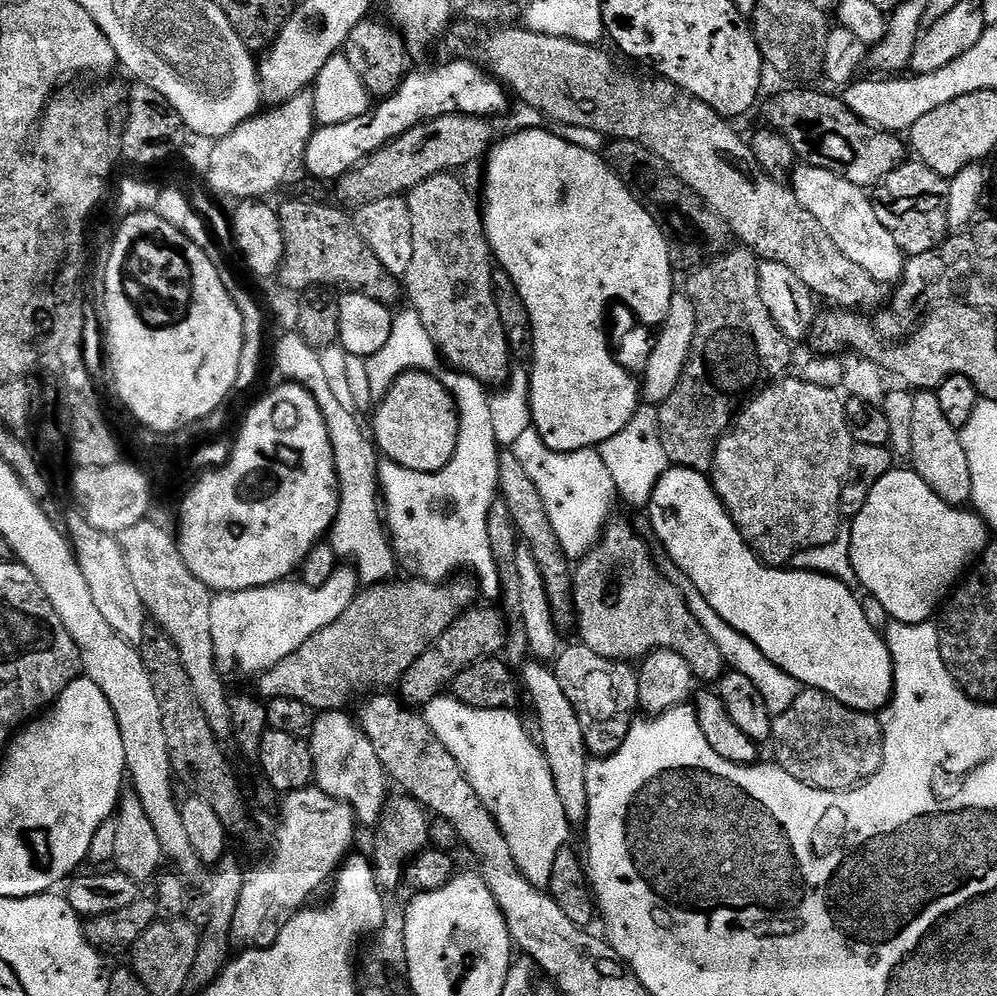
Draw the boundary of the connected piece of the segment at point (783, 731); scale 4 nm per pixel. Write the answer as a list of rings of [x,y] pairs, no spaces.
[[[813,688],[801,690],[794,706],[773,719],[770,744],[776,747],[775,763],[786,770],[786,774],[806,786],[827,792],[848,792],[852,788],[859,788],[874,774],[878,774],[884,757],[884,735],[879,719],[873,713],[856,712],[850,706]]]

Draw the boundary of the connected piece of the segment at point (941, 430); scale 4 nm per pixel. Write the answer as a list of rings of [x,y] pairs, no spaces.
[[[920,390],[914,395],[914,415],[912,415],[912,455],[910,468],[921,476],[922,481],[944,503],[964,506],[972,499],[972,479],[970,462],[966,462],[966,450],[962,450],[960,433],[939,409],[935,391]]]

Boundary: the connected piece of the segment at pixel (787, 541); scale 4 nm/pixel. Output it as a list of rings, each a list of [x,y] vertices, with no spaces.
[[[781,378],[768,385],[767,388],[756,393],[747,404],[740,410],[731,428],[721,436],[716,444],[716,457],[712,463],[710,479],[713,488],[716,489],[718,498],[724,504],[724,509],[730,514],[734,526],[742,534],[742,538],[752,548],[757,561],[768,564],[791,565],[792,559],[799,552],[804,552],[808,548],[826,548],[834,542],[834,538],[840,529],[842,517],[840,515],[840,499],[842,498],[842,486],[848,481],[850,474],[850,462],[852,461],[853,439],[850,434],[850,426],[846,422],[844,413],[844,400],[841,393],[834,388],[823,388],[814,386],[810,382],[799,378]]]

